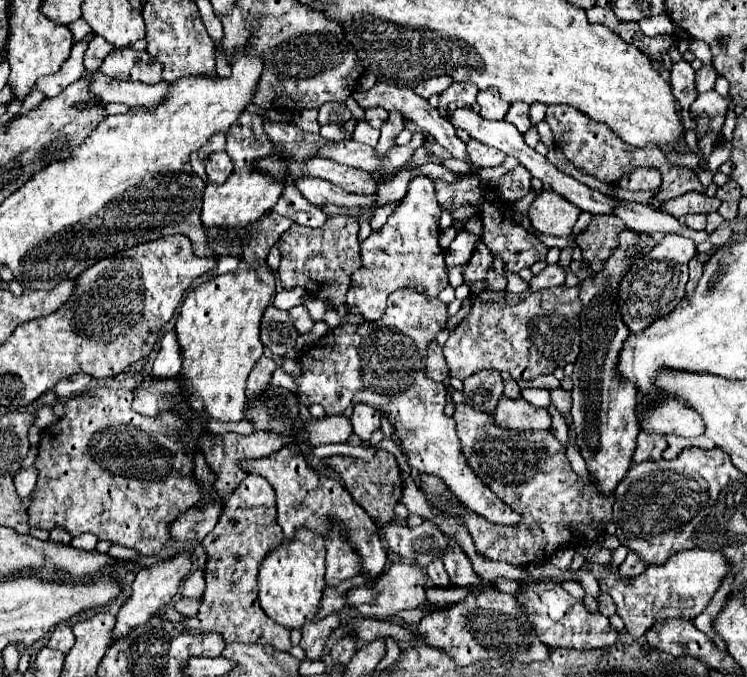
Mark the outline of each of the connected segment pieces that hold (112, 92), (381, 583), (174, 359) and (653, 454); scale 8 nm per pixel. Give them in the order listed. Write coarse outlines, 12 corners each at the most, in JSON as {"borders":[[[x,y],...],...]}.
{"borders":[[[93,73],[91,93],[105,103],[155,107],[169,83],[143,85]],[[393,563],[347,593],[363,615],[389,617],[425,601],[427,575]],[[175,331],[161,339],[149,375],[171,379],[179,373],[179,343]],[[639,433],[633,463],[661,459],[665,435]]]}

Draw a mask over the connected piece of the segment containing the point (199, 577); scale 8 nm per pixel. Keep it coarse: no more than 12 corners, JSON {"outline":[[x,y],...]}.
{"outline":[[203,571],[191,573],[183,595],[201,599],[205,591]]}

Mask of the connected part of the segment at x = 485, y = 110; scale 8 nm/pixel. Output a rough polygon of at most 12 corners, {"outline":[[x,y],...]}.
{"outline":[[493,89],[481,91],[477,103],[483,119],[505,119],[509,103]]}

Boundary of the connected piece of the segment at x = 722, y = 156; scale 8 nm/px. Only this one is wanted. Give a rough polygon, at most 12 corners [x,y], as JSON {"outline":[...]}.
{"outline":[[713,149],[705,165],[707,171],[717,173],[729,159],[731,149]]}

